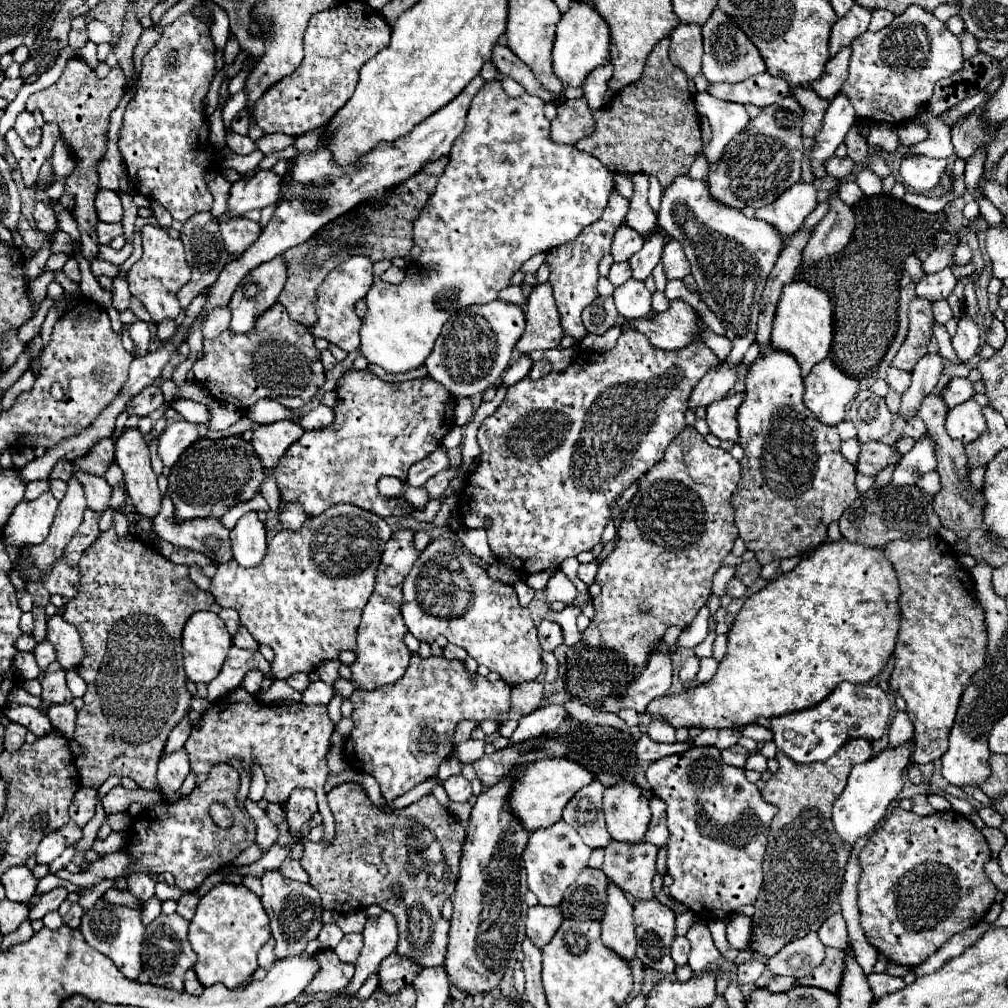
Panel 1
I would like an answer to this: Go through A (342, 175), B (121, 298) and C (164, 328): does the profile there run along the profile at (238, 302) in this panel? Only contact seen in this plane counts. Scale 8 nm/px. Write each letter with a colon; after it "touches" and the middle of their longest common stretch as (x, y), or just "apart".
A: touches (247, 275)
B: apart
C: apart

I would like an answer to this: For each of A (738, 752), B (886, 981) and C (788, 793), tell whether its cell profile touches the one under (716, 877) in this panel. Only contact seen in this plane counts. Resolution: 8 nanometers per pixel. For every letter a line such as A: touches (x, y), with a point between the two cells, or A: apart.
A: touches (728, 764)
B: apart
C: touches (766, 842)

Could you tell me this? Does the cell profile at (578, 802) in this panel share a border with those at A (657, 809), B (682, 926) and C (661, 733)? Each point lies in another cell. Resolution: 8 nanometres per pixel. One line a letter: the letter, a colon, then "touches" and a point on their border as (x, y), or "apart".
A: apart
B: apart
C: apart

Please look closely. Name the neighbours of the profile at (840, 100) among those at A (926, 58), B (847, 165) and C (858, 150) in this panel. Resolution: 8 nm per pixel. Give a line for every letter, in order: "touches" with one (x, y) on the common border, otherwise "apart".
A: touches (851, 103)
B: touches (824, 162)
C: touches (847, 133)

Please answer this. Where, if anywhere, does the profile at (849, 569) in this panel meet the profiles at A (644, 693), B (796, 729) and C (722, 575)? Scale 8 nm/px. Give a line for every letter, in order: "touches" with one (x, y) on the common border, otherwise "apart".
A: touches (653, 700)
B: touches (822, 700)
C: apart

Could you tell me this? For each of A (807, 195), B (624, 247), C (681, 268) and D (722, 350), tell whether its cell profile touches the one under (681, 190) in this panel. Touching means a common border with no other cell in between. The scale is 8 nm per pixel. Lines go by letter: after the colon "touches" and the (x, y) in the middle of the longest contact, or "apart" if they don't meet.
A: touches (771, 225)
B: apart
C: touches (684, 253)
D: touches (730, 348)

